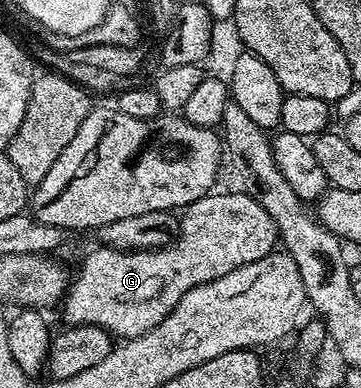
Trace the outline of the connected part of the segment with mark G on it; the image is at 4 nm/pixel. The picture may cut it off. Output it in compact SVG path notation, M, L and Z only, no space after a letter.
M210 192L204 198L194 200L183 207L178 218L178 233L167 246L157 250L109 250L95 248L84 258L80 271L75 271L69 281L68 293L64 295L62 311L68 326L97 326L120 340L137 338L150 328L162 324L166 316L176 307L178 300L190 288L218 280L226 272L234 272L242 264L254 264L262 256L273 253L278 246L276 224L270 213L258 200L245 192L239 194L216 194Z

